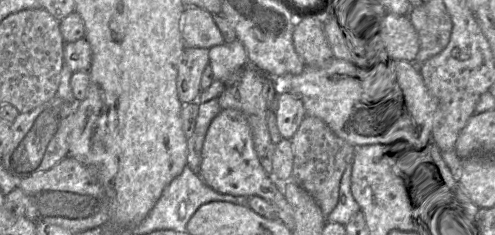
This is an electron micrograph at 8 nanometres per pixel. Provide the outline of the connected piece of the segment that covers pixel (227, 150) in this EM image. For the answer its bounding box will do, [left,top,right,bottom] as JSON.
[198,109,282,202]

